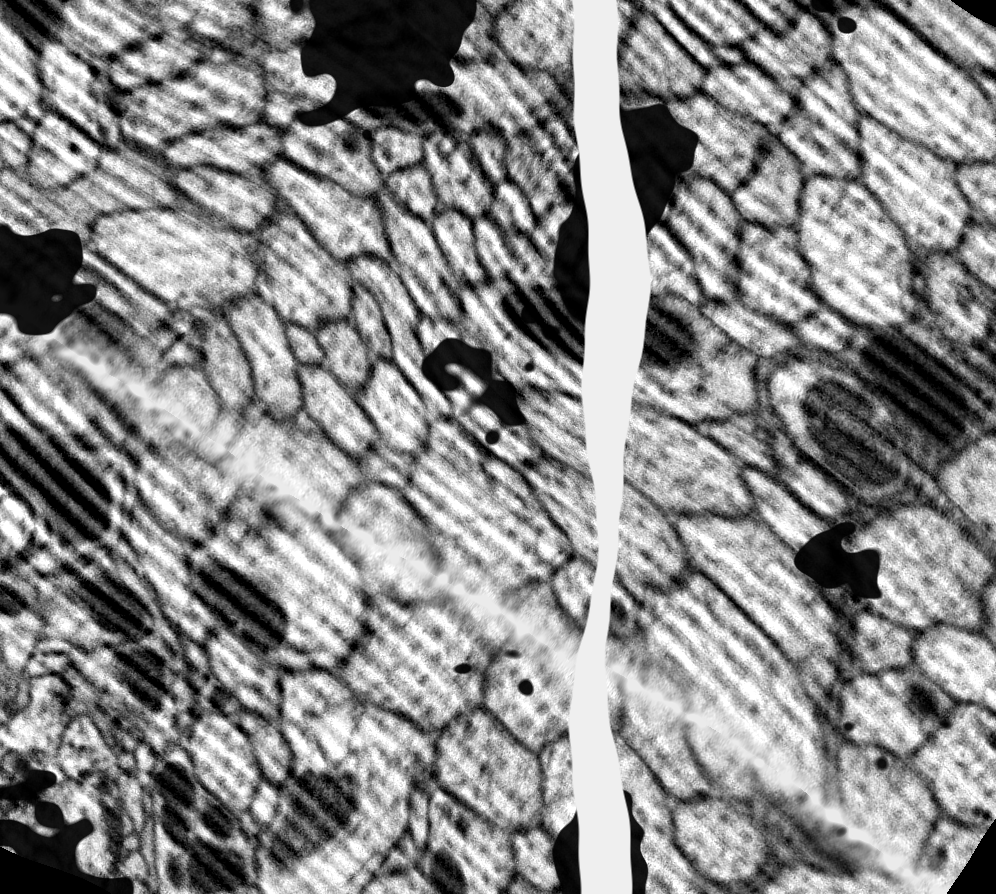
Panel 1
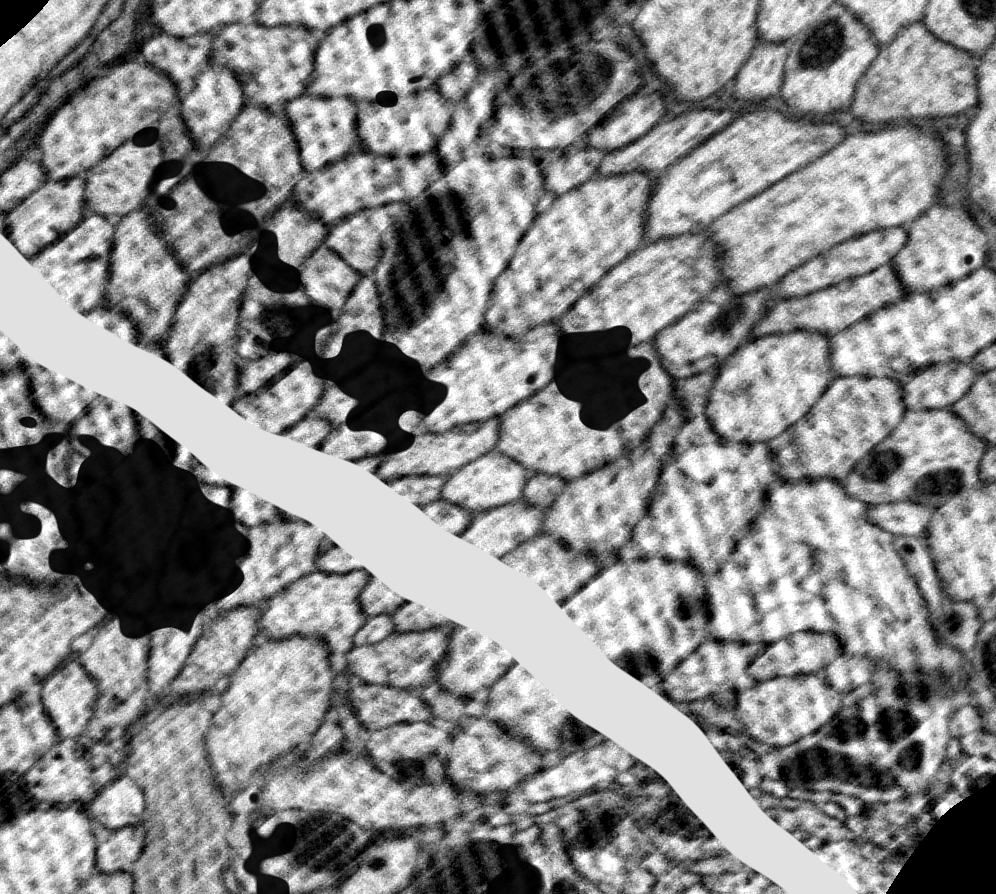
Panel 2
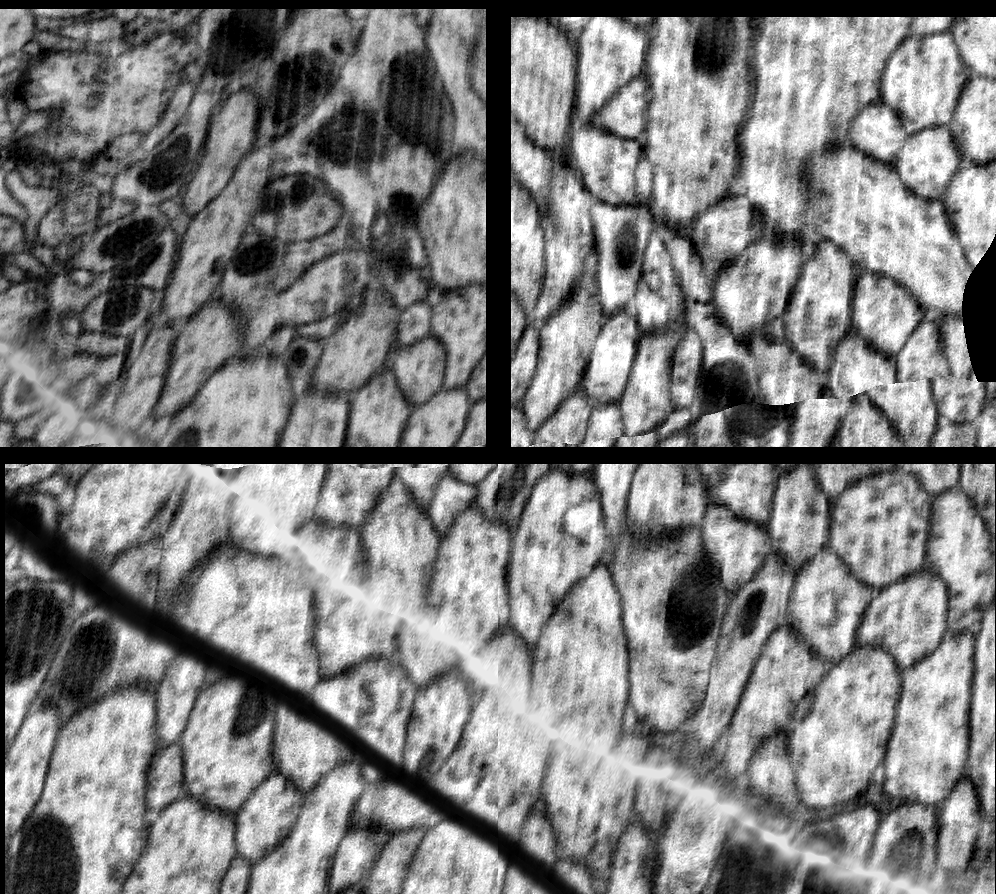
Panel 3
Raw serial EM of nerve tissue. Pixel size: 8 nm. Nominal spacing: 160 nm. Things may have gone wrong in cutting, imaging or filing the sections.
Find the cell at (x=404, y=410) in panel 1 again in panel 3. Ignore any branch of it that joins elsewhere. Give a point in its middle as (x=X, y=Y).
(x=433, y=429)

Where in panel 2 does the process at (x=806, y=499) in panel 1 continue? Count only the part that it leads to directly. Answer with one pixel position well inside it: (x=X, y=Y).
(x=638, y=114)

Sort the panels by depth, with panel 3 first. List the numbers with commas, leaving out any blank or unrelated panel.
3, 2, 1

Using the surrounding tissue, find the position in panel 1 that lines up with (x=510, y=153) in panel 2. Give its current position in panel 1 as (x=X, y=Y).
(x=781, y=399)

